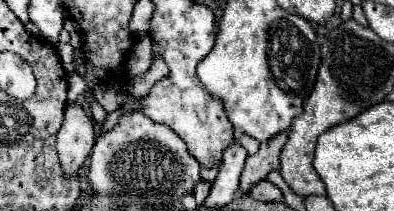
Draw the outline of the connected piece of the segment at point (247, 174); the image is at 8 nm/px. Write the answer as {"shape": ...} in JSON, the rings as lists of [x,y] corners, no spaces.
{"shape":[[[287,133],[275,135],[273,139],[261,143],[255,155],[247,157],[245,169],[241,173],[241,195],[247,195],[255,183],[263,181],[271,171],[279,169],[279,155],[285,143],[287,143]]]}

